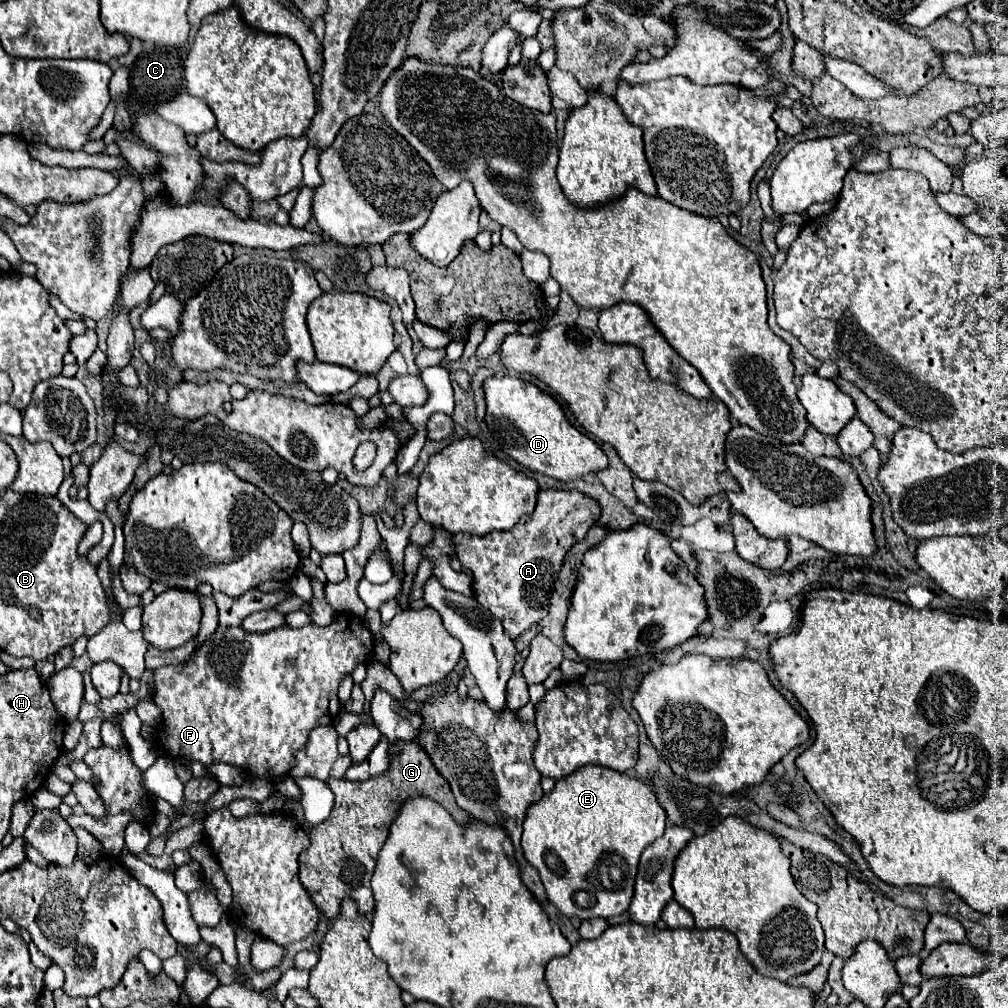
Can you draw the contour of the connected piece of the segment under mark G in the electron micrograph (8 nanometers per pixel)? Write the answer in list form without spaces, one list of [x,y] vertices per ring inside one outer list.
[[[395,742],[391,746],[391,768],[379,776],[365,782],[329,778],[328,785],[335,796],[335,806],[325,822],[311,828],[311,846],[299,856],[299,878],[327,918],[339,914],[339,904],[345,896],[357,900],[361,914],[375,910],[375,898],[369,886],[375,860],[387,840],[389,826],[407,798],[425,794],[439,802],[461,826],[469,822],[469,814],[455,804],[453,792],[443,776],[439,782],[439,772],[419,742]]]

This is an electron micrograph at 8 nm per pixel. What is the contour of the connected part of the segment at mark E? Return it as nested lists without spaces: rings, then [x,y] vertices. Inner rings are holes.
[[[589,764],[559,780],[551,794],[527,810],[521,848],[525,860],[539,870],[547,898],[565,916],[609,918],[629,908],[641,852],[663,836],[665,820],[651,786],[629,774]],[[549,854],[555,854],[565,870],[549,868]]]

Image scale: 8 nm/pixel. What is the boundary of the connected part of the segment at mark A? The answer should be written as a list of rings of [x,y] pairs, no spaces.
[[[543,490],[531,516],[523,516],[507,532],[487,536],[455,534],[457,558],[473,574],[473,596],[501,620],[505,634],[515,640],[525,628],[547,616],[551,588],[559,576],[563,556],[599,520],[599,504],[579,490]]]

